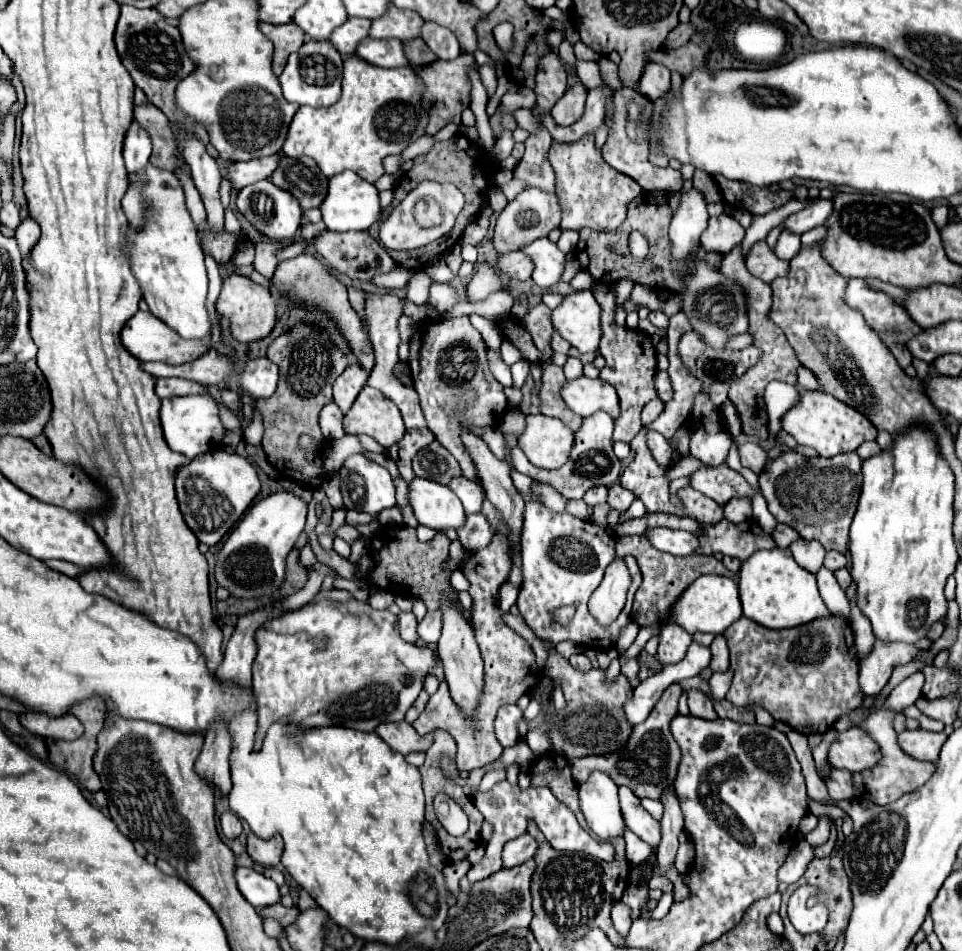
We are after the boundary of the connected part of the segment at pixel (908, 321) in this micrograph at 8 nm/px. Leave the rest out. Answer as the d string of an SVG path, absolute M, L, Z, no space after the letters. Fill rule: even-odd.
M848 280L846 302L864 314L866 322L880 334L888 348L906 344L912 336L922 332L908 312L904 312L904 306L896 304L888 294L870 288L866 280Z

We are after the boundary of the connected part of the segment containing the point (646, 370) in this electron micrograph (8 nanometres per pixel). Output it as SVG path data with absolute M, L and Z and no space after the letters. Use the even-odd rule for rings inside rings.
M596 286L594 296L598 298L598 304L602 306L602 342L600 342L600 354L606 360L606 366L600 370L600 378L610 382L618 396L620 396L620 418L616 420L614 428L614 440L630 442L642 428L640 424L640 412L642 408L658 398L656 386L654 386L654 374L656 374L656 348L648 334L642 330L630 330L626 326L618 326L614 320L616 310L616 290L614 286Z

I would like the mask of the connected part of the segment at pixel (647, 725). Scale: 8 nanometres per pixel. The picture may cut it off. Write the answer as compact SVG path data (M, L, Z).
M676 682L670 684L664 690L660 702L654 706L652 714L642 724L634 726L634 732L622 752L608 754L608 756L584 756L584 758L570 760L574 780L578 784L584 784L594 770L600 770L600 772L608 774L618 786L628 786L638 798L660 800L662 790L666 790L668 786L674 784L676 770L680 764L680 750L678 750L676 740L670 734L670 720L678 714L676 706L678 706L678 698L682 692L684 690L680 684L676 684Z

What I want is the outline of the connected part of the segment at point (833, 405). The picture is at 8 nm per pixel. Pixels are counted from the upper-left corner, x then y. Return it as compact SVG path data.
M800 390L800 394L802 400L782 418L782 428L792 434L798 444L814 448L822 458L834 458L840 452L854 452L866 440L876 440L876 428L858 410L852 410L826 392Z

